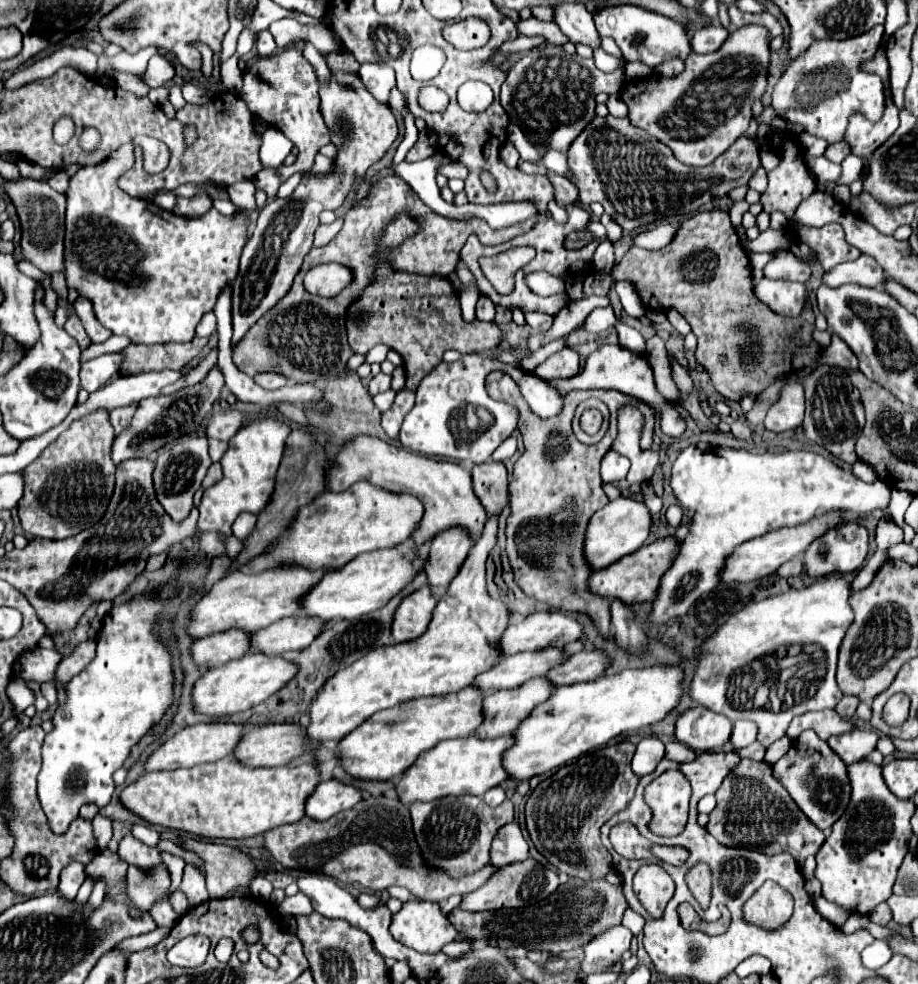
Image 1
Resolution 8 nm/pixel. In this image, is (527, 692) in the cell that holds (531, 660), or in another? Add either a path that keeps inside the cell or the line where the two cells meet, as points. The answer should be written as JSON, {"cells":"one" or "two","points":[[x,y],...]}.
{"cells":"two","points":[[485,694],[502,689],[513,689],[530,679],[546,677]]}

